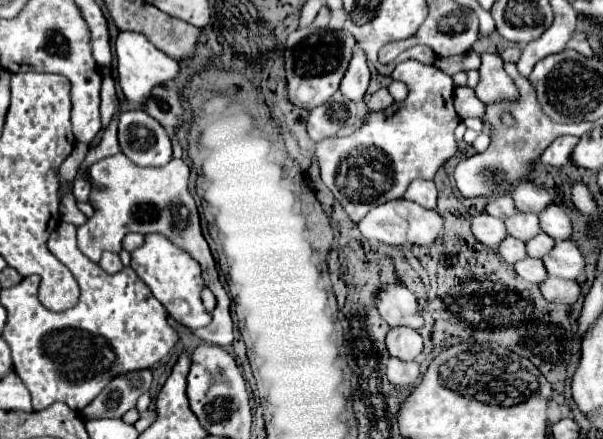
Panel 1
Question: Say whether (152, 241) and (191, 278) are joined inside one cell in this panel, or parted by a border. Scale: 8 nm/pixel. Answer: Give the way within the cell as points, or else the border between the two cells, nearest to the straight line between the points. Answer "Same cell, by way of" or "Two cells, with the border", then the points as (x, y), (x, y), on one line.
Same cell, by way of (177, 274)

